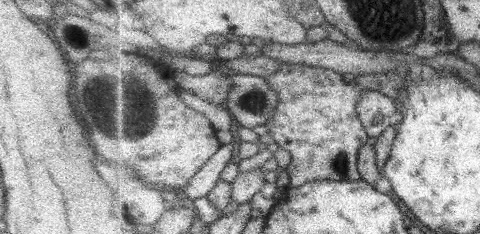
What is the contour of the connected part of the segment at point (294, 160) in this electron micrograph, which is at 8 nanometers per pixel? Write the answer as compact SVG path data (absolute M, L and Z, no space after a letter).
M283 63L281 70L271 74L266 80L280 98L277 102L275 116L267 120L264 125L274 142L289 152L291 156L291 163L286 167L290 178L290 187L299 188L306 185L307 182L321 180L362 181L358 160L361 149L369 140L369 134L357 114L359 91L355 85L347 84L345 78L333 70L294 63Z

